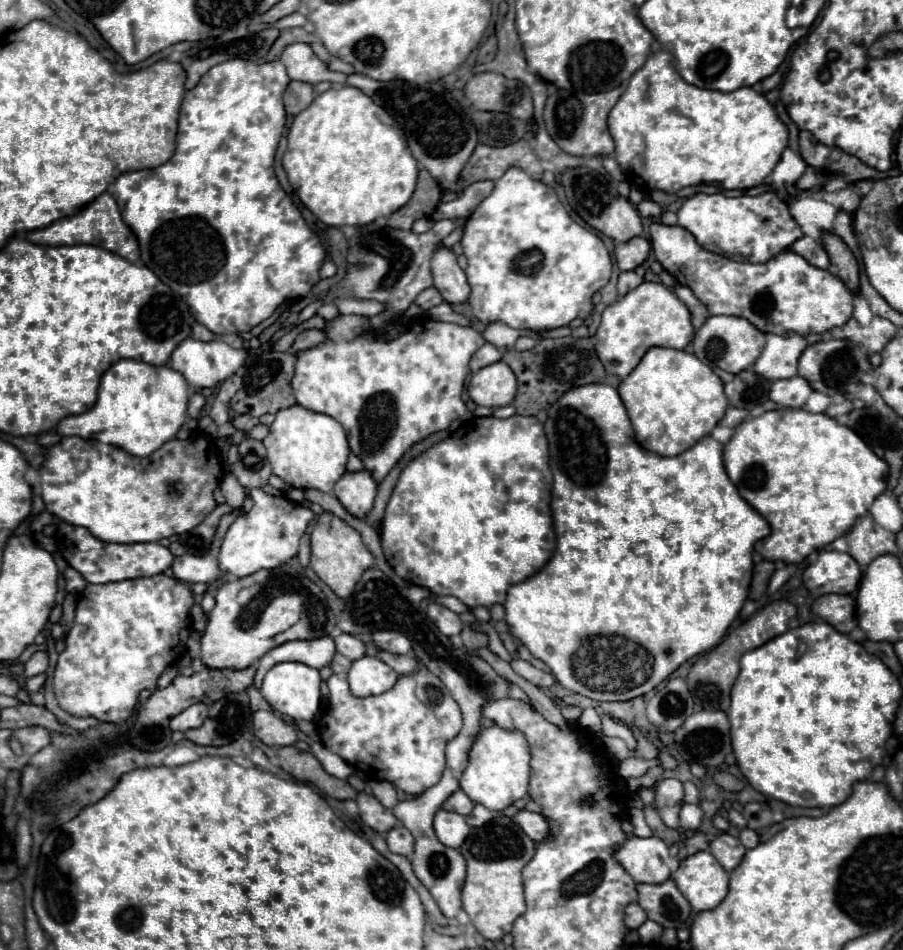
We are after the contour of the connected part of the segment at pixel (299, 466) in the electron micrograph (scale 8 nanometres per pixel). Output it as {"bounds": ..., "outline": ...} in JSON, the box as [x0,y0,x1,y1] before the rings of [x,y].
{"bounds":[264,404,350,492],"outline":[[[300,404],[284,408],[276,414],[268,436],[264,438],[266,454],[272,464],[272,472],[294,488],[314,488],[320,492],[332,492],[338,478],[346,472],[346,460],[350,454],[348,438],[340,422],[328,414],[312,412]]]}

